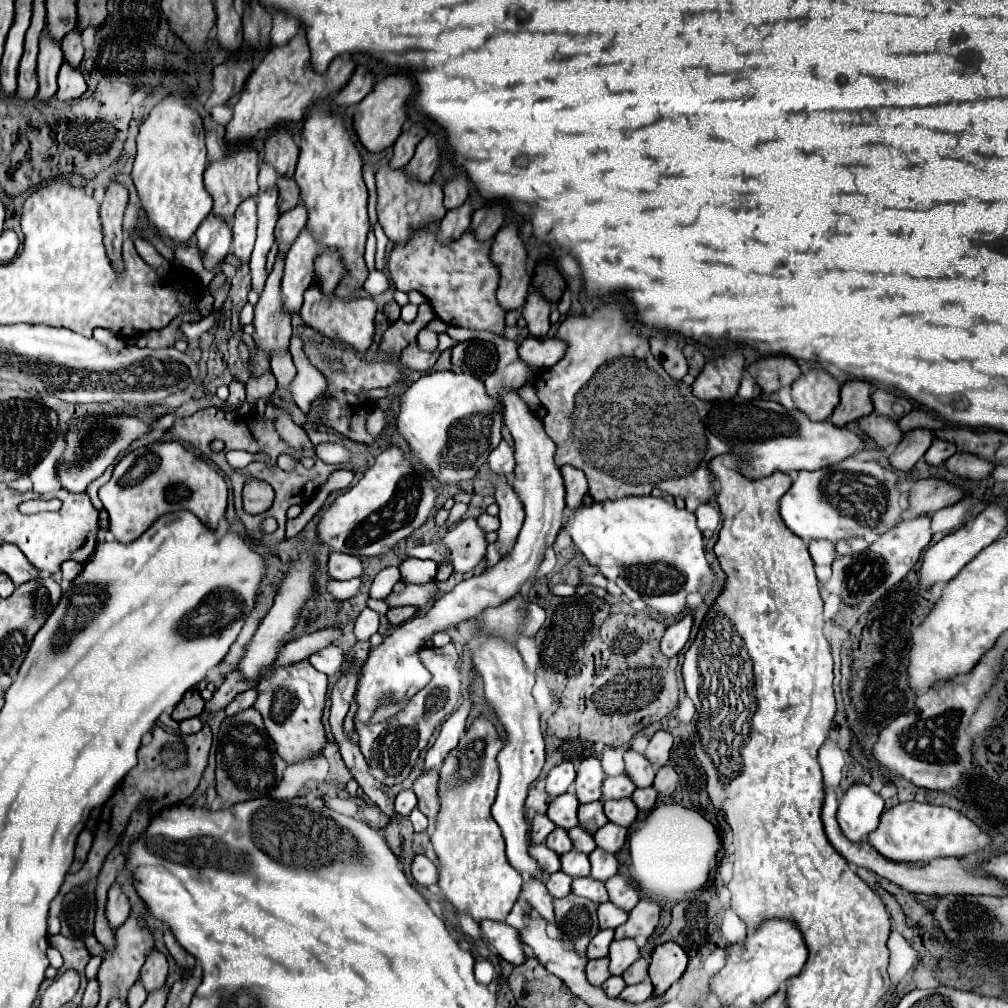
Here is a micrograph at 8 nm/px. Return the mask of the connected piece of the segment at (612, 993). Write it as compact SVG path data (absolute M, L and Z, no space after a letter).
M611 976L611 980L605 980L605 982L601 984L601 988L605 990L605 994L607 994L609 998L617 998L617 996L621 994L621 990L625 988L625 982L623 982L621 976L619 976L619 978Z

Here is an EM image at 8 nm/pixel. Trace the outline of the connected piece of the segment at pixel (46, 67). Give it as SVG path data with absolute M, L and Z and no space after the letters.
M47 30L43 32L43 38L39 42L39 60L37 60L37 78L39 78L39 90L37 100L47 102L57 92L57 74L63 64L63 52L61 46L47 36Z

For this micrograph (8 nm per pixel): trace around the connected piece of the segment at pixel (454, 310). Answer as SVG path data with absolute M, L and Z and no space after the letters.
M431 224L427 230L415 232L405 246L393 248L387 268L397 290L411 292L417 288L417 292L429 298L435 316L445 324L503 334L505 310L495 300L499 272L489 260L489 246L477 242L473 232L465 232L457 242L441 244L437 240L437 224Z

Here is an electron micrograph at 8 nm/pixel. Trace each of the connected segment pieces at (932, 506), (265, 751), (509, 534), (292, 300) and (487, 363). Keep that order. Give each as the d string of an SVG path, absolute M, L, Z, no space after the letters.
M937 478L917 480L917 482L913 482L913 486L909 490L909 508L907 508L907 512L911 516L933 514L941 508L953 506L961 498L963 498L963 492L957 486L953 486L945 480L937 480Z
M251 706L235 716L227 716L217 734L217 794L223 798L223 806L245 802L247 798L269 796L281 782L287 764L275 752L275 744L265 730L261 714Z
M507 476L507 482L499 482L497 492L495 492L495 500L501 508L501 512L499 512L501 528L497 530L497 546L499 546L501 558L505 558L511 552L511 548L515 546L515 540L519 536L519 530L521 530L521 524L525 518L523 504L521 504L521 500L517 500L511 482L513 482L513 476Z
M307 228L301 230L295 244L285 256L285 270L281 280L281 300L289 314L301 310L303 292L313 284L313 260L321 252Z
M467 340L467 342L459 342L453 347L453 368L455 370L463 368L465 372L479 378L489 376L495 370L497 360L499 360L495 346L483 340Z

